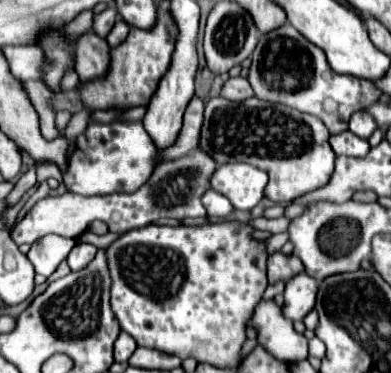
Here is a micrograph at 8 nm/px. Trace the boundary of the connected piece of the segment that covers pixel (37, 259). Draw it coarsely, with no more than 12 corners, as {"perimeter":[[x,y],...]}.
{"perimeter":[[46,235],[30,247],[36,273],[50,277],[76,239]]}

